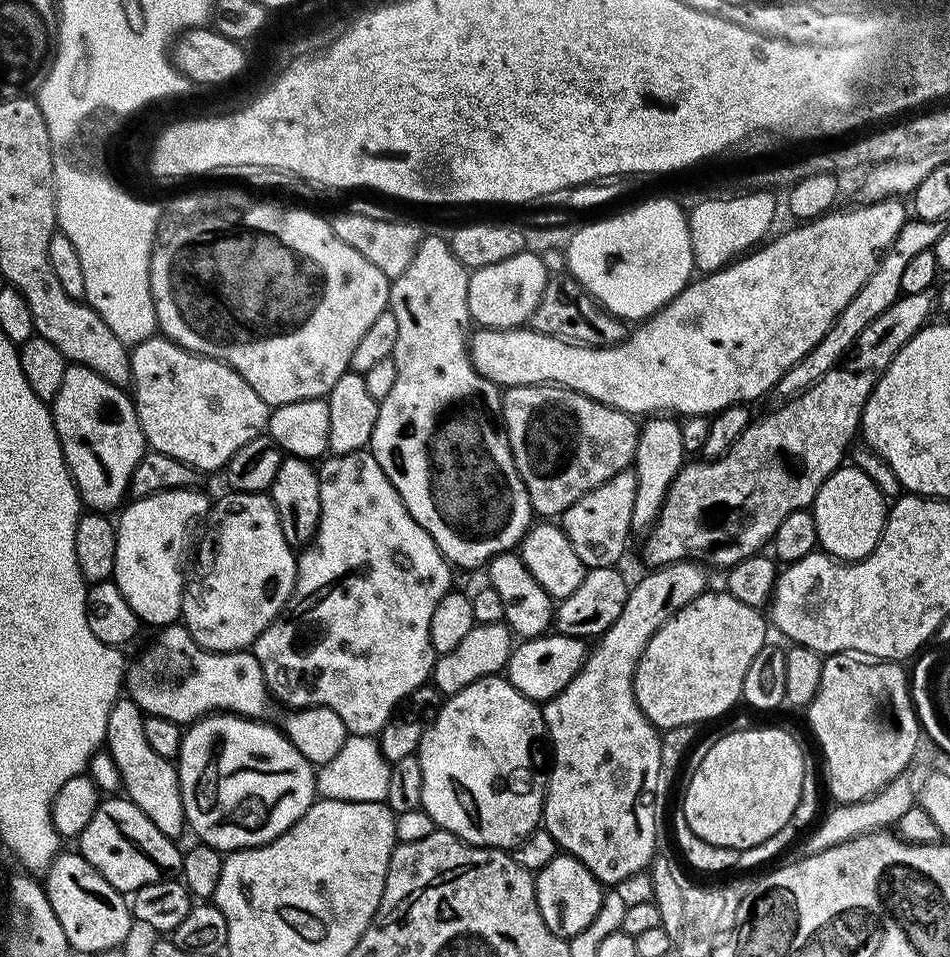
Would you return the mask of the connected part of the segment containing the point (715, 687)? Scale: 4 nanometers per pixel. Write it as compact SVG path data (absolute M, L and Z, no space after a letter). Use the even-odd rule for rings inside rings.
M705 590L690 606L682 606L650 638L646 650L636 667L634 674L634 694L642 714L657 730L686 726L703 725L703 720L716 720L724 716L742 700L742 678L750 670L750 662L758 655L769 639L770 624L765 613L759 608L746 606L738 602L727 590L712 592Z

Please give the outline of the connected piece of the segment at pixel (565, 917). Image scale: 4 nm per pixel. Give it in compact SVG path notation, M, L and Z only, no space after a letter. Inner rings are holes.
M557 854L542 871L535 873L538 910L542 910L542 922L550 926L555 936L574 937L594 920L602 906L605 889L599 880L573 856Z

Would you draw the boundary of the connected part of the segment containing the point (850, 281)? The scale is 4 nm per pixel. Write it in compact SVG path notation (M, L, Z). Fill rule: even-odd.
M891 198L874 202L873 204L851 207L846 209L845 212L833 210L827 216L821 216L819 220L792 226L796 228L782 233L777 240L769 239L763 246L749 251L735 262L729 264L728 267L722 268L718 272L709 272L701 275L699 277L701 280L699 278L693 279L665 308L658 309L653 316L649 316L639 326L633 327L622 342L611 344L609 348L589 348L587 344L573 344L567 340L560 340L556 336L547 336L541 332L533 332L531 327L528 326L519 328L477 327L471 333L468 342L468 353L472 359L472 364L478 370L478 374L482 374L487 380L491 380L497 386L555 384L561 388L574 390L583 396L589 396L592 400L602 402L611 408L617 408L619 412L629 412L630 415L637 418L644 418L649 414L675 414L680 418L690 416L711 418L717 412L726 410L735 404L747 405L749 402L752 402L748 400L756 400L759 396L767 397L772 389L775 388L778 378L782 378L782 374L786 374L786 370L790 370L790 366L794 366L794 362L798 362L807 352L814 350L814 346L830 330L830 326L838 318L838 314L842 314L846 302L850 302L850 298L854 298L854 294L858 294L858 290L862 290L866 278L870 278L870 274L876 268L876 261L891 246L894 238L898 238L898 230L902 230L906 219L906 204L900 198Z

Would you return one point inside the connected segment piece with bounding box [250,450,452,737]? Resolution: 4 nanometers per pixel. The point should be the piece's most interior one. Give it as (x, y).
(354, 637)

